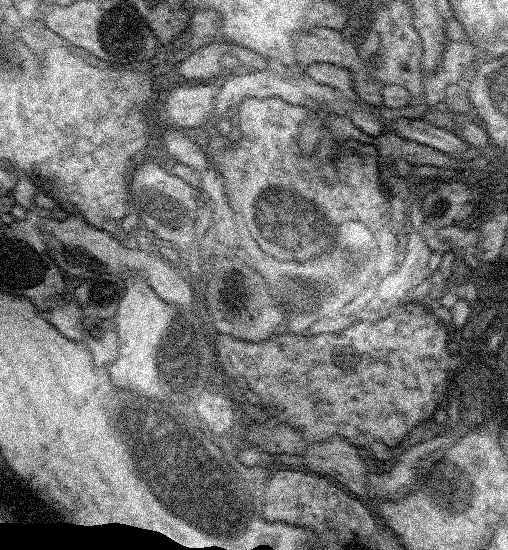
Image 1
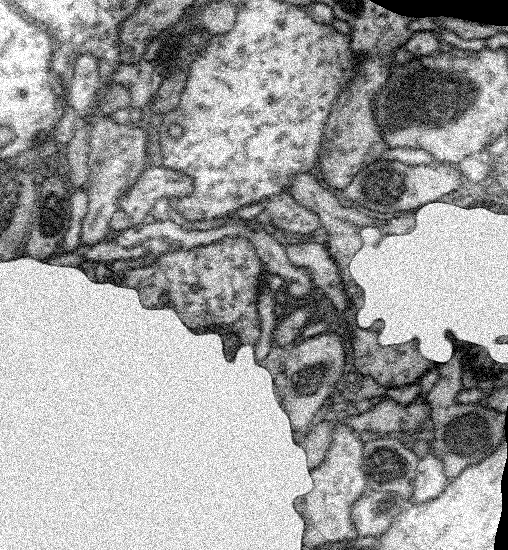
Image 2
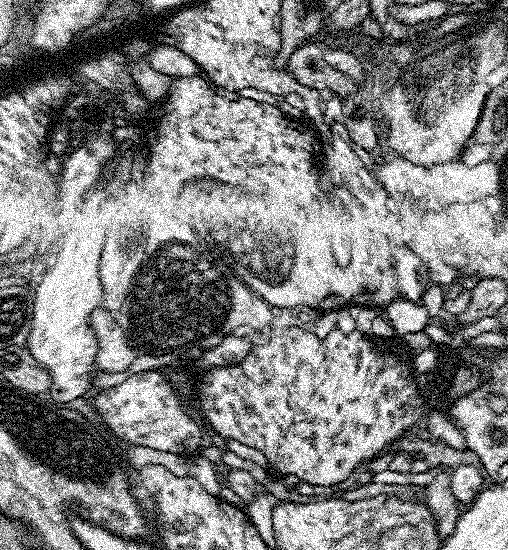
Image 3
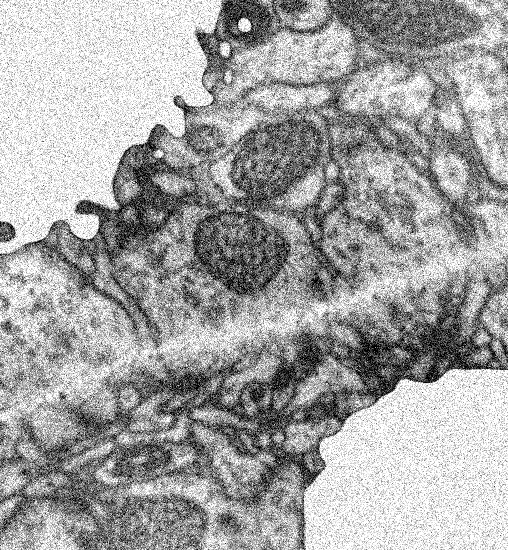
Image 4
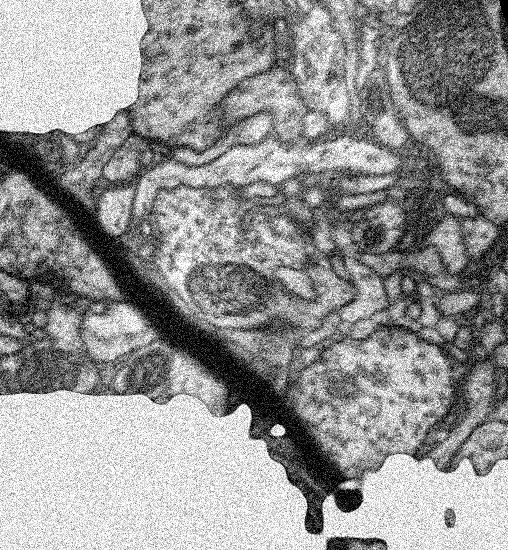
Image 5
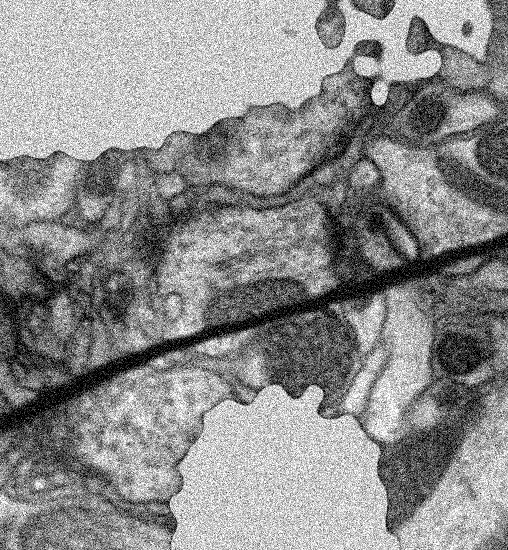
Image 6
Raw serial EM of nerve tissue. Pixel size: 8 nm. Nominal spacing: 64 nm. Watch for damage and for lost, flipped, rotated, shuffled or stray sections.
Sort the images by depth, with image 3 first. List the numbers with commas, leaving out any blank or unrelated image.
3, 6, 4, 2, 5, 1

